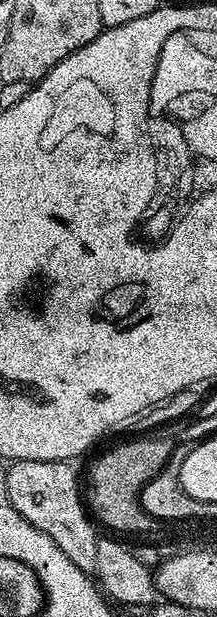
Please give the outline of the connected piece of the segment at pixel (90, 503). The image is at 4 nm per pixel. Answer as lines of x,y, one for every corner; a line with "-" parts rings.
163,425
160,431
152,435
139,435
136,439
127,439
116,447
108,449
91,463
85,475
85,506
96,524
108,527
108,532
124,531
127,535
139,535
142,531
151,531
157,527
156,520
141,505
141,489
161,473
169,461
175,444
180,442
180,432
175,432
171,425

